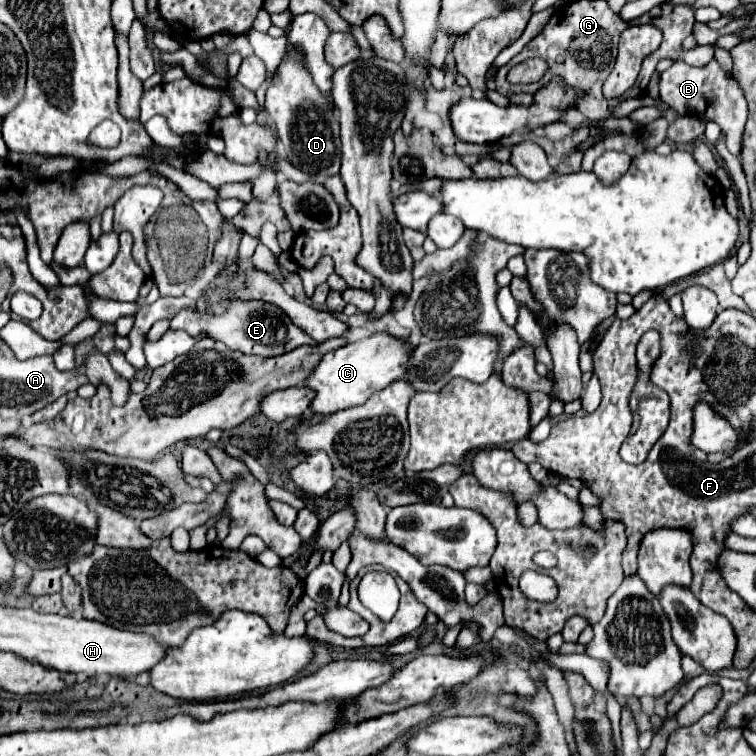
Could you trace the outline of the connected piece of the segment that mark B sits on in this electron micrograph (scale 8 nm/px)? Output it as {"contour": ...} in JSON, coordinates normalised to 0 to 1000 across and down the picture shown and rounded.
{"contour":[[[893,79],[890,87],[874,98],[872,130],[882,140],[888,140],[896,151],[903,151],[903,146],[911,146],[925,156],[948,161],[962,180],[964,201],[970,206],[980,204],[983,172],[988,161],[988,135],[985,135],[985,127],[980,124],[980,116],[975,114],[975,106],[970,101],[962,101],[946,79],[940,79],[930,90],[911,87],[903,79]]]}

